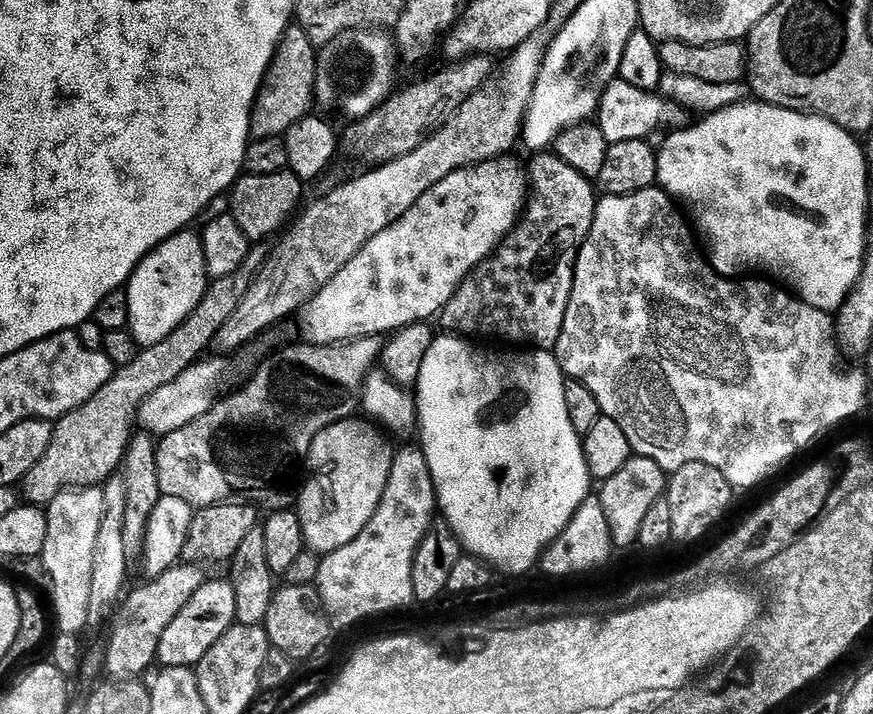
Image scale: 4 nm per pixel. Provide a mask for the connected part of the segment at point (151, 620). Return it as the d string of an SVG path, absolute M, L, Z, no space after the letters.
M181 562L162 575L125 595L112 618L110 642L106 646L104 666L114 678L124 680L144 673L156 660L158 642L166 626L181 612L182 606L206 583L201 565Z

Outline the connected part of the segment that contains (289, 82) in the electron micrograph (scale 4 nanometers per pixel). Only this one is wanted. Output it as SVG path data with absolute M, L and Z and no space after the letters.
M299 26L289 27L280 43L276 45L276 57L264 84L256 95L256 105L252 107L252 136L257 140L271 136L283 137L285 132L304 116L309 115L316 94L316 52L312 49L313 37Z

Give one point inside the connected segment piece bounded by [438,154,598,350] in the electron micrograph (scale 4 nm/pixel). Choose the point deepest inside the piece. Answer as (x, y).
(520, 293)

